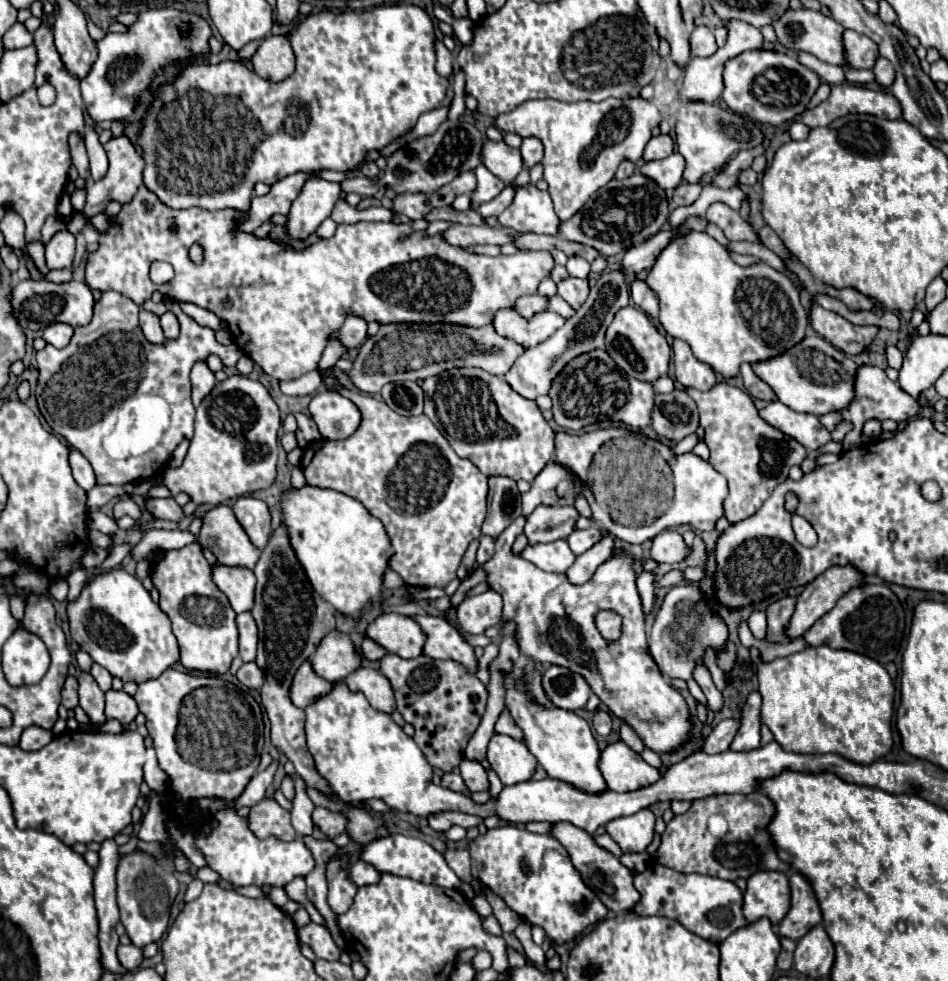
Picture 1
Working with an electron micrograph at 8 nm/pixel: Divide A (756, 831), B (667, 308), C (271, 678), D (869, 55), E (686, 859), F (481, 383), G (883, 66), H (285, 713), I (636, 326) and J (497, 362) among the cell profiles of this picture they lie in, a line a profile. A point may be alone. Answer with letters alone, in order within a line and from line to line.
A E
B
C H
D
F
G
I
J

